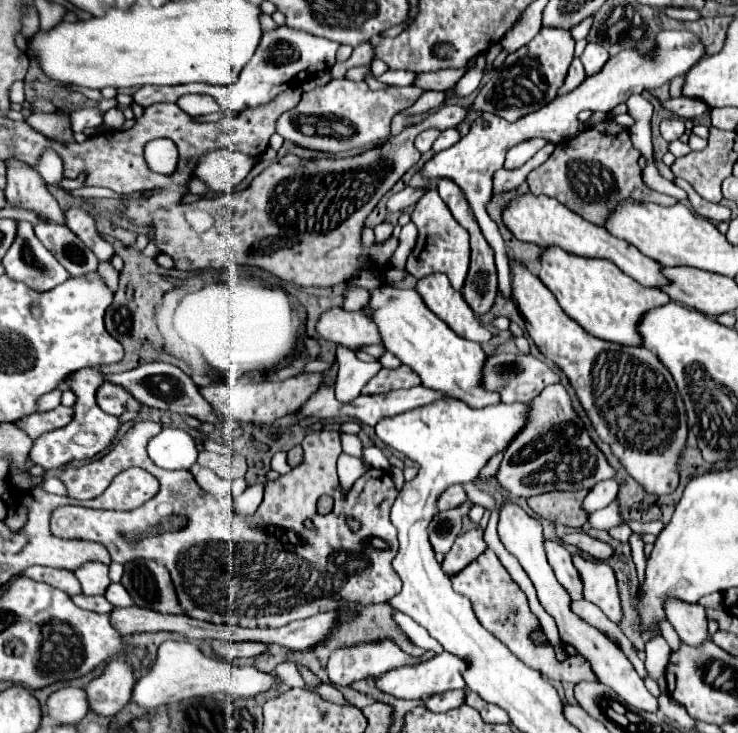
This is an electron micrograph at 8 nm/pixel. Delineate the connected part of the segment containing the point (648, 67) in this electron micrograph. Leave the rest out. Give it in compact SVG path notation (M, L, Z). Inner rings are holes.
M664 30L656 36L654 48L646 54L634 50L634 48L626 48L620 50L616 56L612 56L606 66L586 78L576 90L572 90L566 96L554 98L550 104L546 104L544 108L540 108L538 112L532 112L524 118L520 118L518 122L510 124L500 116L494 114L482 114L470 128L470 132L466 136L462 136L462 140L458 144L454 144L448 150L442 150L438 154L434 154L422 168L422 176L430 182L436 182L440 178L452 180L454 184L458 184L458 188L462 190L464 198L470 202L472 210L476 212L476 220L480 224L480 230L484 234L484 238L488 240L488 244L492 246L494 254L508 254L504 240L498 232L496 222L490 220L490 216L486 214L484 206L492 196L492 176L496 170L500 170L504 166L504 158L506 152L516 146L518 142L530 140L530 138L544 138L548 142L560 144L566 142L568 138L572 138L574 134L580 132L582 124L578 122L578 114L582 110L594 110L594 112L608 112L614 106L618 106L620 102L626 102L632 94L640 94L644 90L656 90L660 88L664 82L670 82L674 76L682 76L686 74L686 70L690 70L700 58L704 58L706 48L702 44L702 40L688 30Z

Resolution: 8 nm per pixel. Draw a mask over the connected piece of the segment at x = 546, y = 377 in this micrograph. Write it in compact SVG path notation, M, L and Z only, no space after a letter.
M492 354L486 358L484 362L484 370L482 370L482 384L484 388L498 392L500 394L500 402L504 404L512 404L512 402L530 402L530 398L536 398L546 386L550 384L558 384L560 376L546 366L542 360L534 358L534 356L516 356L516 354Z

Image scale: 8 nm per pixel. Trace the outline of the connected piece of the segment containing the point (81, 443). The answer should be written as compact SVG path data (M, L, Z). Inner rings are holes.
M86 368L86 370L78 370L78 374L72 374L66 382L70 386L70 390L76 394L76 404L74 404L74 416L72 422L64 428L46 432L42 436L38 436L34 440L34 446L30 448L30 460L38 466L42 466L44 470L52 470L52 468L62 468L64 464L72 462L72 460L88 460L94 458L98 452L102 452L114 438L114 434L120 428L118 418L102 412L96 404L96 392L102 384L100 378L100 370L96 368Z

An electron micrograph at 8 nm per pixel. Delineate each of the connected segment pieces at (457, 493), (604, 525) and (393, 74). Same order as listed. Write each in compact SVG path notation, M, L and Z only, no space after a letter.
M450 486L450 490L446 490L446 494L442 494L442 498L438 500L438 508L440 510L452 510L462 506L464 502L468 502L468 496L464 492L464 488L458 486Z
M618 500L610 502L610 506L606 506L604 510L598 510L600 528L602 528L602 530L610 530L610 528L614 528L614 526L620 526L620 524L624 524L624 520L622 520L618 514L620 514Z
M388 70L384 76L382 76L384 84L394 86L412 86L416 82L416 72L408 72L408 70Z

